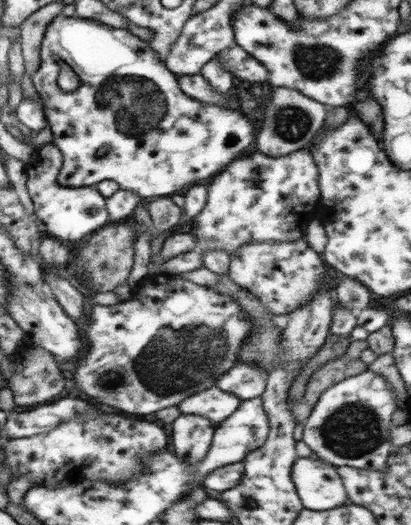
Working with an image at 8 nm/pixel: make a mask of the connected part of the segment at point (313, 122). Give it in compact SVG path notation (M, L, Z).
M271 88L271 94L265 95L265 107L263 107L263 123L256 133L255 149L269 157L281 157L290 153L309 148L314 137L318 135L328 115L325 105L305 97L300 91L291 88Z

